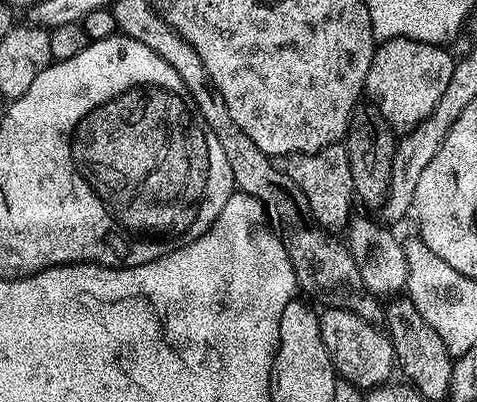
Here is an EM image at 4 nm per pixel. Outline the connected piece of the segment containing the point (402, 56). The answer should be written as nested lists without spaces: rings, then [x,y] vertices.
[[[404,37],[389,39],[376,48],[373,63],[369,67],[365,93],[379,106],[381,113],[395,131],[416,129],[435,110],[437,99],[445,95],[445,87],[449,87],[449,79],[453,79],[453,71],[457,64],[456,58],[451,58],[445,50],[443,45],[430,45],[424,41],[414,41]]]

